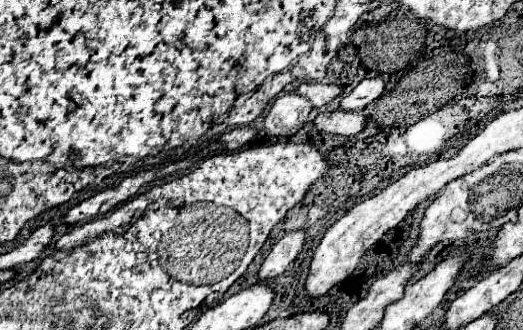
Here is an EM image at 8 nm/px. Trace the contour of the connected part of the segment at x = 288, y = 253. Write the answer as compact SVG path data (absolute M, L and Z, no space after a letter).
M297 230L297 232L289 232L287 236L283 236L273 250L269 252L269 256L263 260L261 268L259 268L259 282L267 282L277 278L279 274L283 274L287 270L287 266L297 258L297 254L301 252L301 246L305 242L305 232Z

